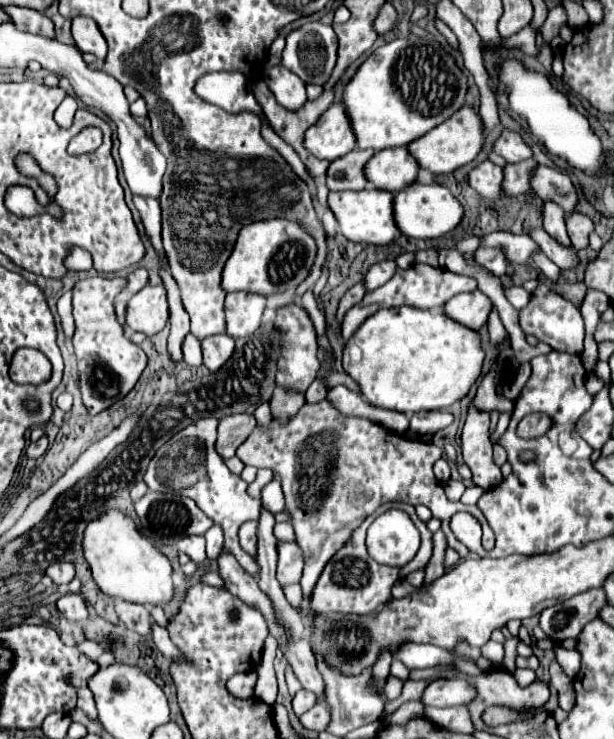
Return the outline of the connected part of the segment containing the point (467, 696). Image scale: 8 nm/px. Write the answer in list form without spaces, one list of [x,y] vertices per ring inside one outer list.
[[[435,680],[421,694],[421,704],[445,708],[467,704],[471,698],[475,698],[475,690],[465,680]]]

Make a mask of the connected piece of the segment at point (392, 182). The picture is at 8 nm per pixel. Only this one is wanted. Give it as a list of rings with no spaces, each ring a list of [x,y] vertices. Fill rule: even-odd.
[[[407,148],[395,150],[381,150],[377,152],[371,162],[367,162],[367,182],[379,190],[397,192],[409,186],[417,176],[419,164],[407,152]]]

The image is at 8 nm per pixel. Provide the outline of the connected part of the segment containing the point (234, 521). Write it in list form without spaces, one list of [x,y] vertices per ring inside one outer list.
[[[201,418],[193,426],[187,426],[181,432],[177,432],[151,458],[151,464],[149,464],[147,472],[145,472],[145,482],[147,482],[147,486],[151,490],[173,492],[173,494],[183,494],[183,496],[193,498],[195,504],[217,526],[223,528],[223,534],[225,534],[223,550],[227,550],[229,554],[235,554],[235,558],[243,566],[243,570],[251,572],[255,576],[257,574],[257,564],[247,552],[241,550],[237,532],[249,520],[259,522],[261,500],[259,498],[251,498],[247,494],[247,482],[241,476],[233,474],[225,466],[225,460],[217,454],[217,450],[215,450],[217,424],[219,424],[217,418]]]

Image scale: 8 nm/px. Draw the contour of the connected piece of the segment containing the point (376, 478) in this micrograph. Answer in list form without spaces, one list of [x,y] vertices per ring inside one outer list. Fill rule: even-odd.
[[[321,400],[319,404],[305,404],[285,426],[273,420],[267,428],[255,428],[253,434],[237,448],[237,458],[245,464],[271,468],[281,476],[297,544],[305,556],[305,570],[299,582],[305,604],[311,600],[311,590],[315,588],[323,566],[327,566],[335,552],[347,544],[347,538],[351,538],[359,524],[383,502],[395,500],[411,506],[427,506],[433,516],[441,520],[441,530],[447,536],[449,548],[457,550],[461,558],[465,558],[469,550],[449,530],[449,520],[459,510],[467,510],[477,516],[483,526],[483,548],[491,550],[495,546],[493,530],[477,508],[471,510],[465,504],[453,504],[447,500],[445,490],[431,468],[441,456],[443,450],[435,444],[405,438],[387,428],[383,430],[381,424],[369,418],[341,416],[327,400]],[[319,434],[323,434],[323,444],[311,444],[309,440]]]

